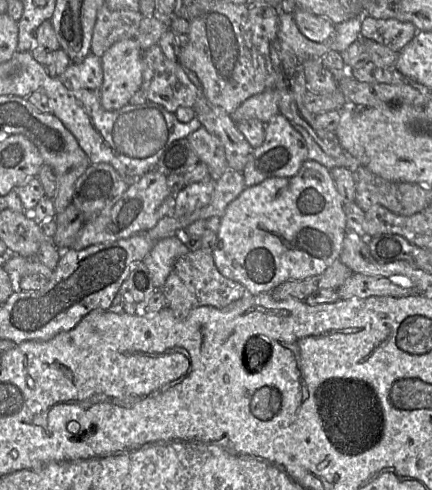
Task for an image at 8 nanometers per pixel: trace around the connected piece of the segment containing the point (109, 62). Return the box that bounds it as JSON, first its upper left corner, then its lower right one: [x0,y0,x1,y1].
[101,38,142,111]

